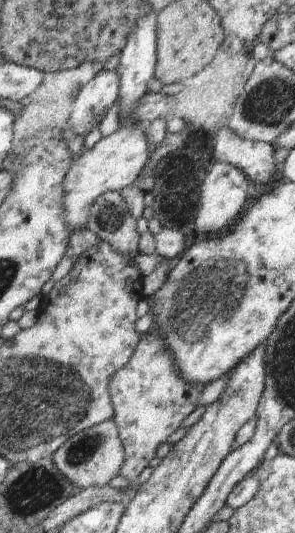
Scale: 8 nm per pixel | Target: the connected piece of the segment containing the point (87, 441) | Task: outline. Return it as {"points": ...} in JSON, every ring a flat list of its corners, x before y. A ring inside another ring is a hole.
{"points":[[111,416,84,431,76,433,56,453,51,460,70,483,78,489,106,485,118,475,124,465,124,449,119,438,118,427]]}

